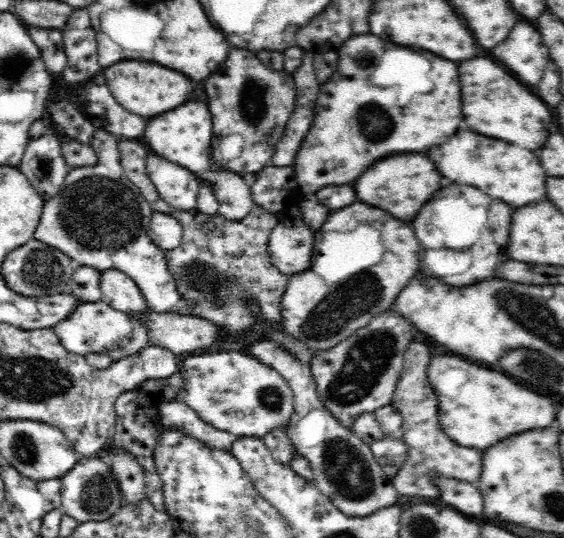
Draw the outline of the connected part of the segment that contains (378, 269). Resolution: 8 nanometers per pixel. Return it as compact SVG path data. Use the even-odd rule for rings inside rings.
M355 203L332 212L314 234L311 267L307 271L288 276L281 305L282 329L285 333L318 352L339 345L357 329L368 326L374 317L393 309L399 292L410 284L419 271L421 247L413 227L401 225L399 219L393 219L389 213L365 203ZM363 227L371 227L371 231L367 233Z

